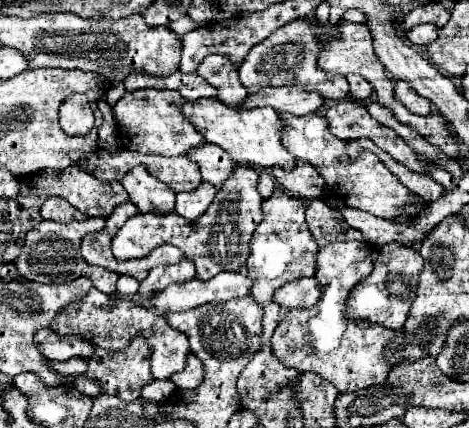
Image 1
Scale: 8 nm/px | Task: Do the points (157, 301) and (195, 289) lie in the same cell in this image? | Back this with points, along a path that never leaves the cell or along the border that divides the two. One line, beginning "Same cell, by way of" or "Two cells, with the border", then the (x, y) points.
Same cell, by way of (177, 298)

